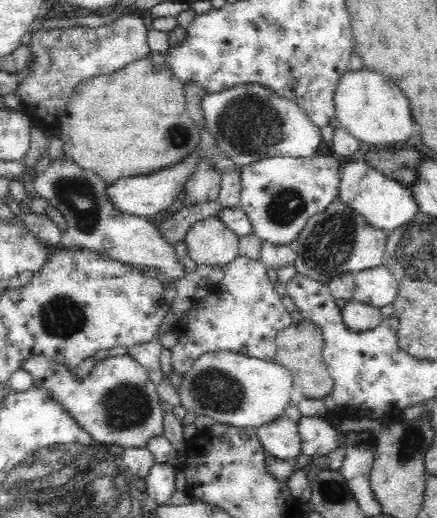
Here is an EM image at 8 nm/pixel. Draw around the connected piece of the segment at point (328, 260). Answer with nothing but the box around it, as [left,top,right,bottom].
[289,196,387,285]

